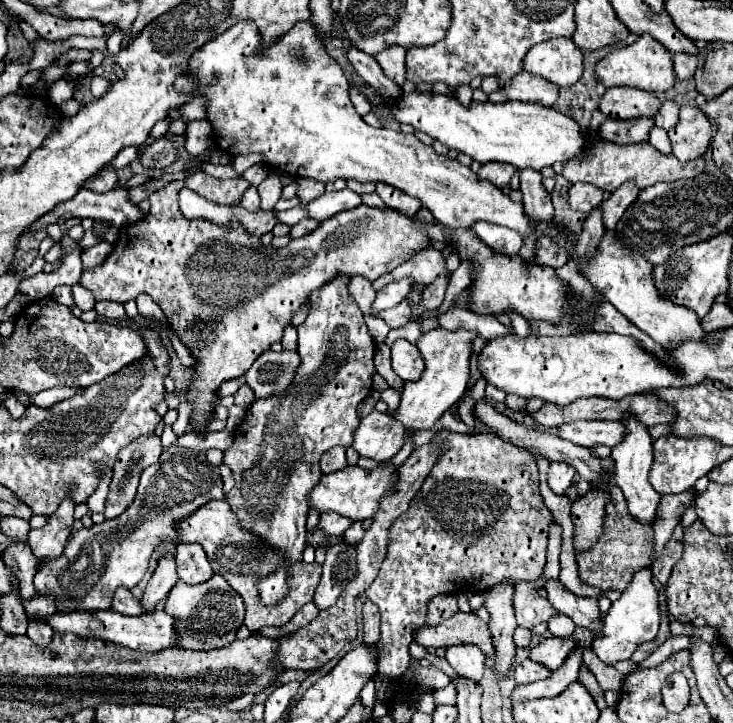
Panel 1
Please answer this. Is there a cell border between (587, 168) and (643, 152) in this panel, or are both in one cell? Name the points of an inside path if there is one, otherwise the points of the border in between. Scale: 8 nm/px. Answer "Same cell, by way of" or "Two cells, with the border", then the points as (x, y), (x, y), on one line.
Same cell, by way of (620, 151)

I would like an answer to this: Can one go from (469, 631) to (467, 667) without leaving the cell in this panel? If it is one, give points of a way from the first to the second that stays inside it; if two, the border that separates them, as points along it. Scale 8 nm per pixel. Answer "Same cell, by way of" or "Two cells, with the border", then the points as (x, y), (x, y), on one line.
Two cells, with the border (447, 648), (454, 645), (471, 643), (477, 645), (482, 650), (482, 653), (486, 655), (487, 658)

